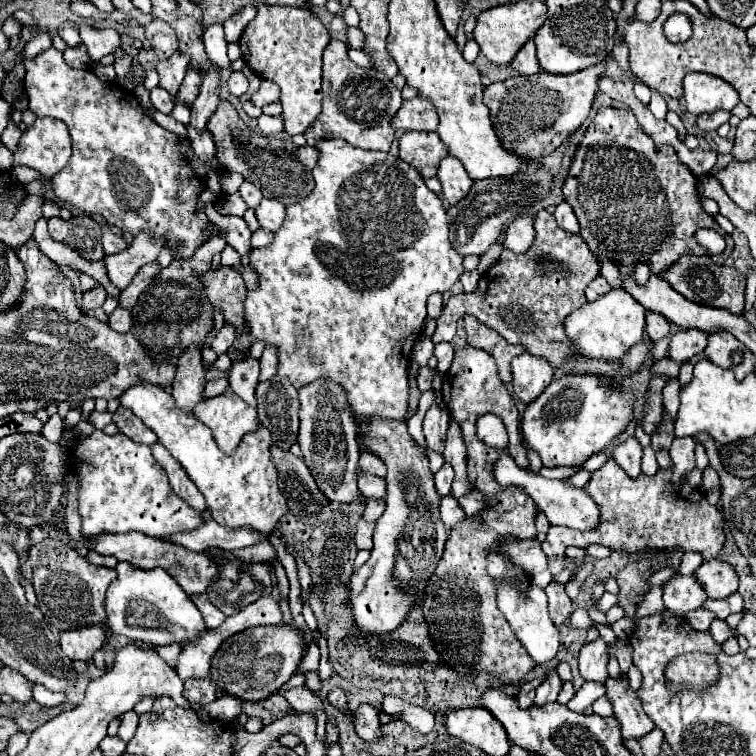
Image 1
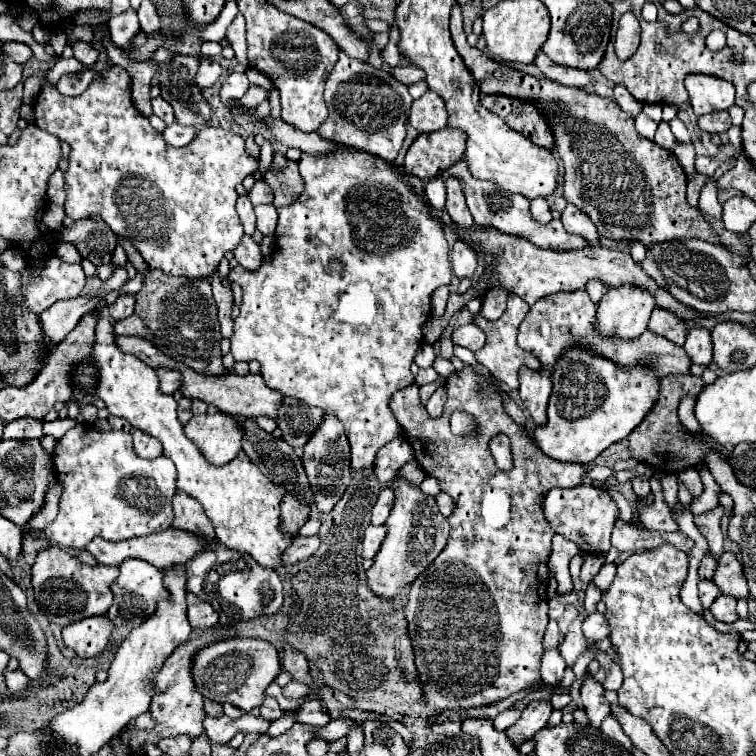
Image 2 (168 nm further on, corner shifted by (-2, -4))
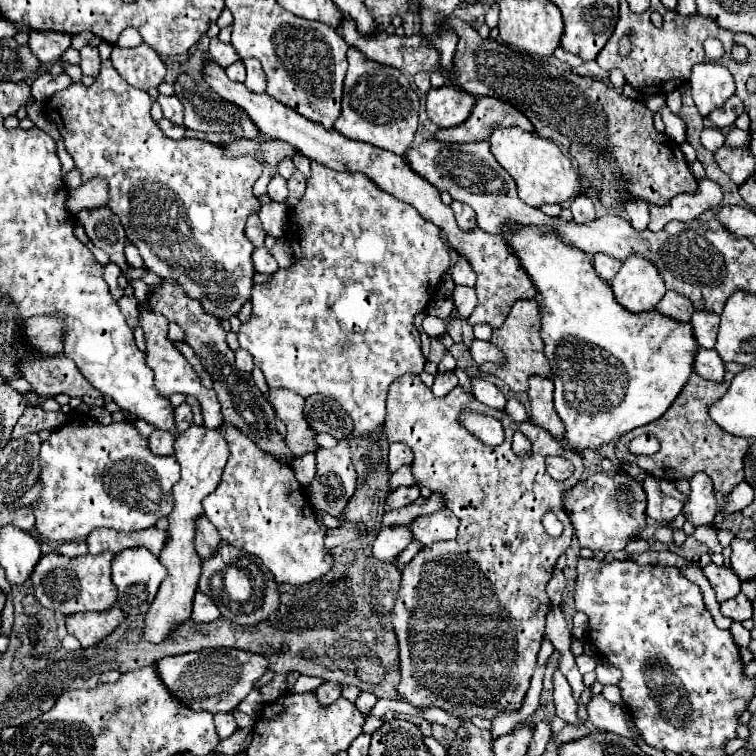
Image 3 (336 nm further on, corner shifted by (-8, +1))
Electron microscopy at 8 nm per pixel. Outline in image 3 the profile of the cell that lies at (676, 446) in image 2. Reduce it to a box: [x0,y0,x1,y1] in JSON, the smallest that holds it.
[616,373,750,511]

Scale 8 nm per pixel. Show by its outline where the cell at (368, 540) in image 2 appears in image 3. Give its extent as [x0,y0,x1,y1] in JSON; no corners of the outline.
[374,527,412,563]

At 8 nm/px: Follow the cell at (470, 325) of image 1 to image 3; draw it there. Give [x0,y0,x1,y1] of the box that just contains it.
[480,299,550,393]

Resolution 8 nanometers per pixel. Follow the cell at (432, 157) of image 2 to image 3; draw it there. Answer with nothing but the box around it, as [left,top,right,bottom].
[434,97,532,143]

